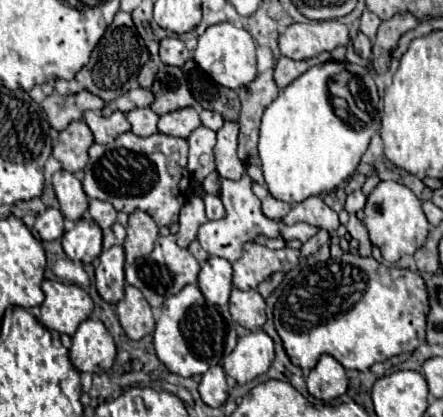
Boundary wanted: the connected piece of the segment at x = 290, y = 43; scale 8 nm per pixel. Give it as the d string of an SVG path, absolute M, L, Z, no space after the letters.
M340 21L294 23L280 35L280 53L290 59L310 59L348 43L348 27Z

